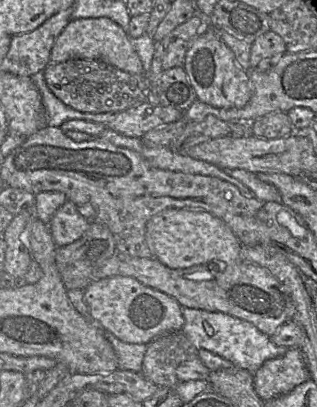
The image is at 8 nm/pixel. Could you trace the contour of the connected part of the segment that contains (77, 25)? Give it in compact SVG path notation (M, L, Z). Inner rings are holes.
M106 17L71 20L57 37L50 55L50 63L69 59L96 59L132 74L145 74L133 39L122 27Z

